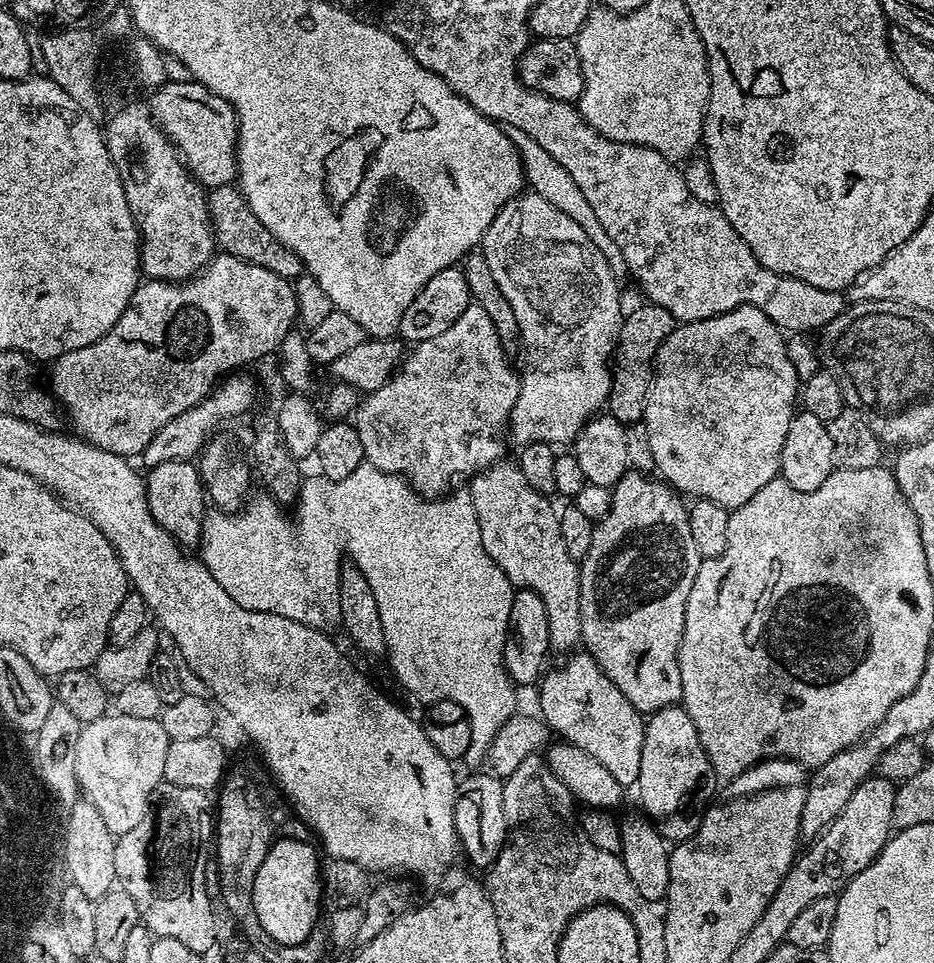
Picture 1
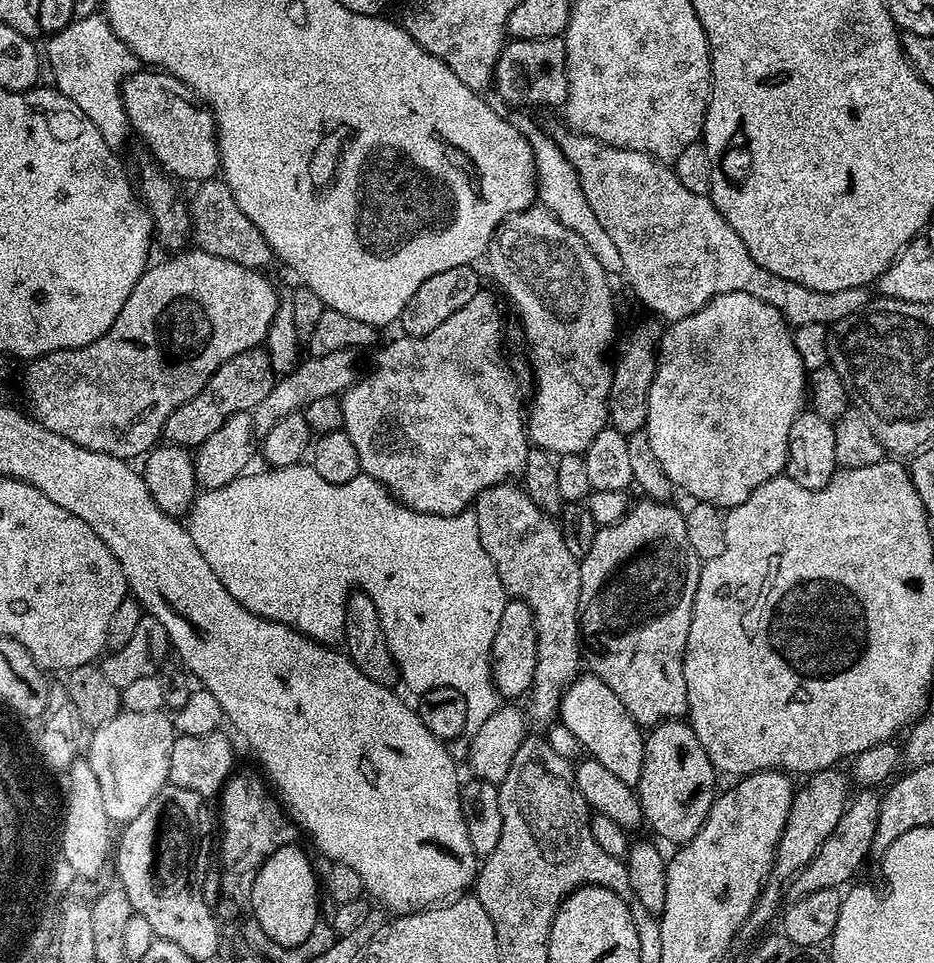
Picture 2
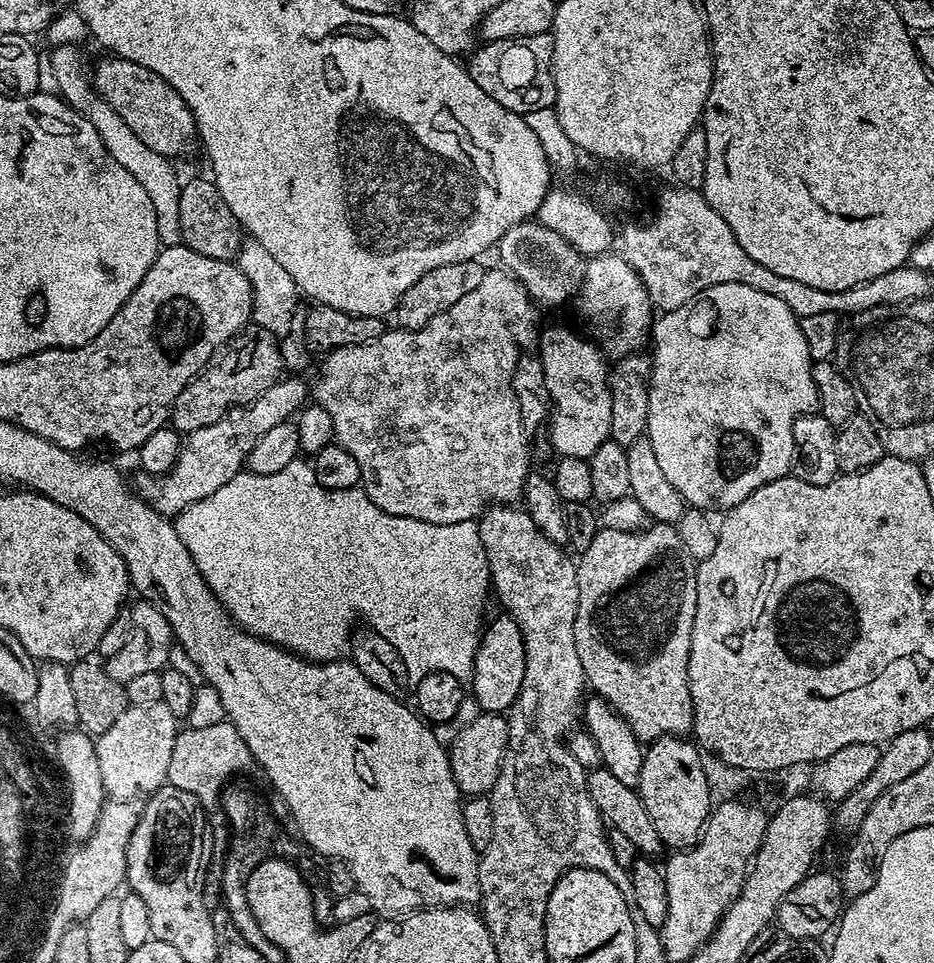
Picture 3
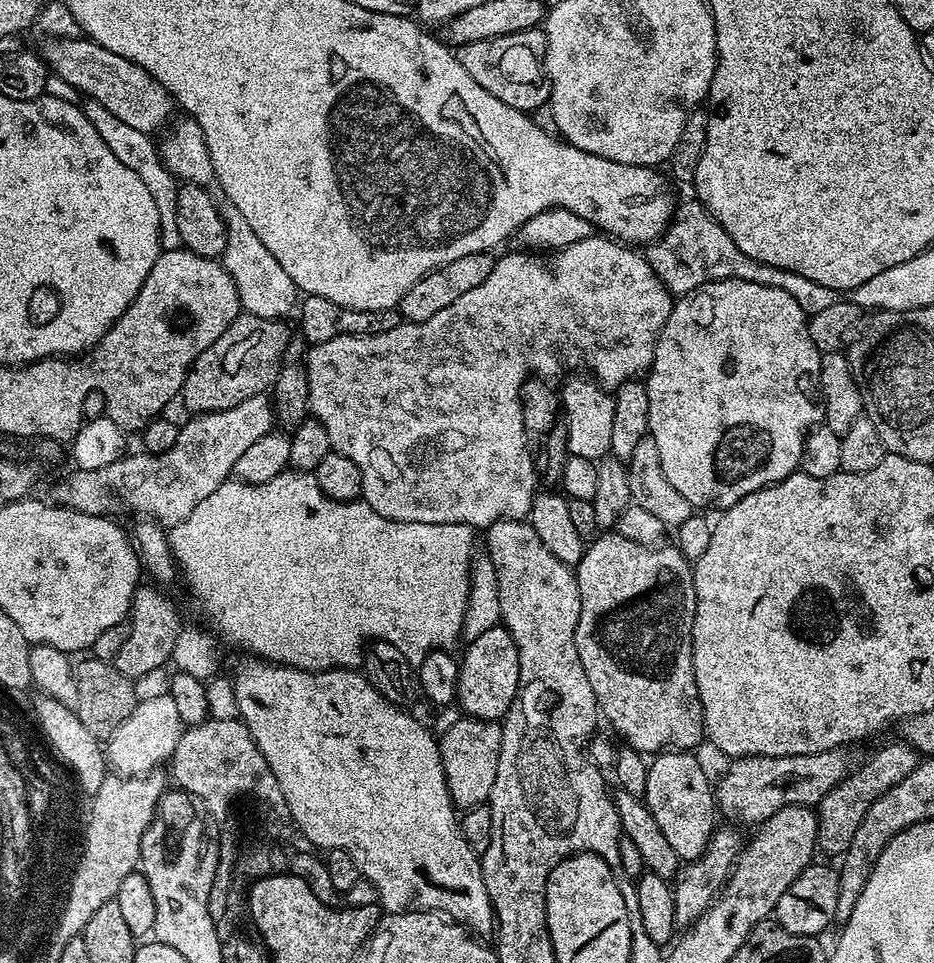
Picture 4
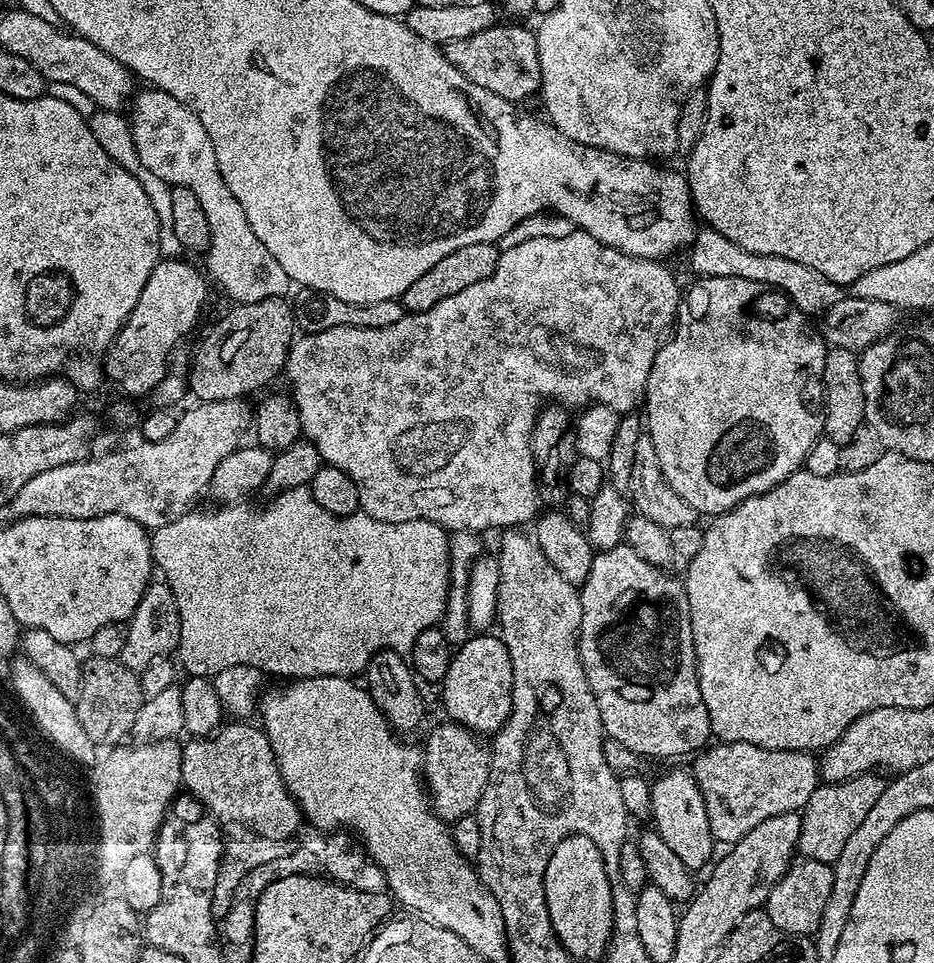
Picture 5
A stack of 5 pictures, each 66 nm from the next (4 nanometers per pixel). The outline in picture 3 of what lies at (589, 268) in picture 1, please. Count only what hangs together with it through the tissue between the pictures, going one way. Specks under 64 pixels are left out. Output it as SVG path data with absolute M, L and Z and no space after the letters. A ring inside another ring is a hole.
M535 219L524 220L510 230L504 232L498 245L500 260L505 269L519 280L528 295L537 305L564 304L573 299L578 288L578 281L583 279L584 264L575 248L566 242L554 230L546 230L546 226L536 223ZM548 328L545 332L543 329L539 344L546 390L550 390L552 399L550 423L546 428L552 448L557 457L587 460L610 438L610 368L606 357L591 339L583 340L572 328Z

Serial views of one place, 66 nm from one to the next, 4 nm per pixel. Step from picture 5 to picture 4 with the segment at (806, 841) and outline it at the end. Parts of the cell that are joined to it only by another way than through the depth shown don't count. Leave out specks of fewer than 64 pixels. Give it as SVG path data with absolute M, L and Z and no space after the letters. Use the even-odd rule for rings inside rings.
M907 742L900 744L888 744L877 750L861 768L856 767L849 771L848 777L834 786L826 798L818 805L820 818L820 834L818 837L818 848L821 853L829 852L833 858L839 857L850 846L862 818L866 818L866 810L890 790L890 786L898 786L906 774L913 772L918 763L918 753L911 748Z

